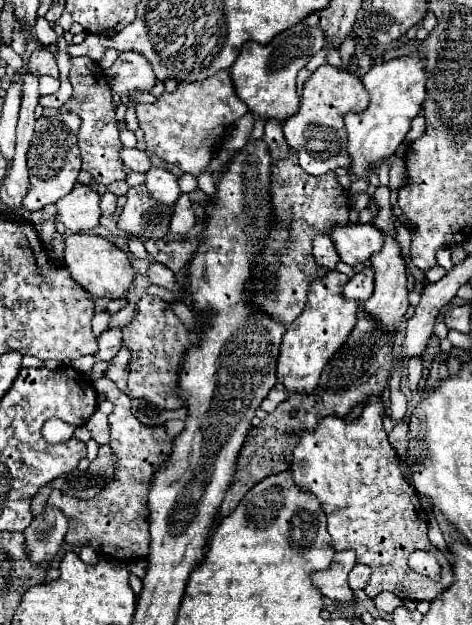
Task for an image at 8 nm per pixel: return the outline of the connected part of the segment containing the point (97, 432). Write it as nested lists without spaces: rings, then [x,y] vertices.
[[[95,410],[93,416],[85,422],[85,426],[89,428],[91,438],[93,438],[99,446],[109,444],[109,420],[107,420],[107,414]]]

